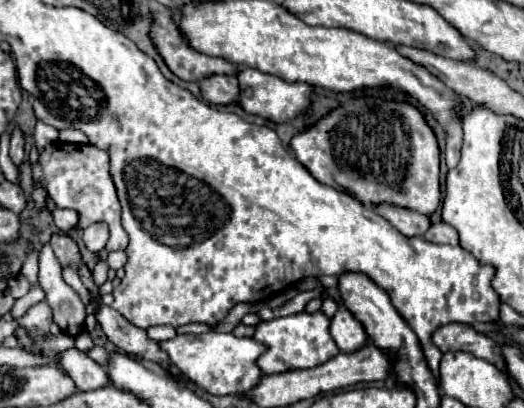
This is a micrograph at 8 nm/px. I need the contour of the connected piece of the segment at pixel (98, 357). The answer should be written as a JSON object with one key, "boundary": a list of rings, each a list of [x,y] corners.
{"boundary":[[[94,345],[90,351],[86,351],[86,355],[88,355],[92,361],[96,361],[98,365],[106,365],[106,359],[110,359],[110,353],[108,353],[104,347],[98,347],[98,345]]]}

